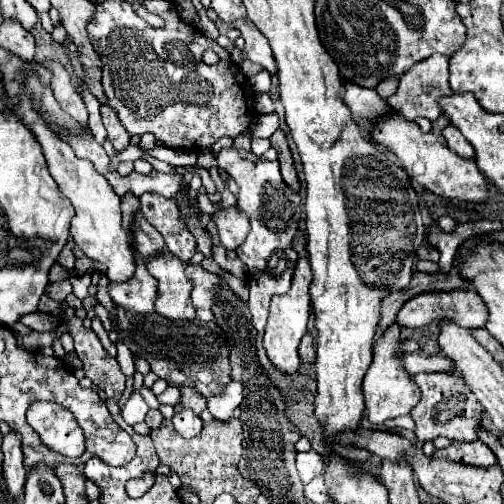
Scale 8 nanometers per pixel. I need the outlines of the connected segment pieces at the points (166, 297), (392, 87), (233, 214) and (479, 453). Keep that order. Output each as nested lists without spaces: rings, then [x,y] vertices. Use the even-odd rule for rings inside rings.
[[[168,253],[160,255],[160,259],[148,259],[148,271],[158,281],[156,313],[172,321],[196,319],[196,307],[190,299],[184,263]]]
[[[384,79],[384,83],[380,83],[380,87],[376,87],[376,91],[382,99],[392,97],[396,93],[396,89],[398,89],[398,79]]]
[[[236,205],[218,209],[212,215],[212,223],[216,225],[220,243],[224,245],[226,251],[236,251],[246,241],[248,231],[250,231],[250,221],[246,213],[242,213]]]
[[[482,441],[454,443],[454,445],[448,445],[446,449],[434,451],[434,457],[448,459],[454,463],[464,463],[464,465],[474,465],[474,467],[494,467],[496,465],[496,455],[492,455],[492,451]]]

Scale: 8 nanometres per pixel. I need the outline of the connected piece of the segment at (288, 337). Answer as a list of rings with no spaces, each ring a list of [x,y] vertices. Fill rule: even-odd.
[[[302,233],[296,235],[296,243],[294,243],[296,251],[298,251],[298,265],[294,271],[294,279],[292,279],[292,287],[286,295],[276,295],[270,301],[270,315],[268,315],[268,323],[266,323],[266,333],[264,333],[264,349],[266,355],[270,359],[270,363],[282,371],[284,375],[294,375],[300,369],[300,357],[298,357],[298,343],[302,339],[302,335],[306,333],[306,323],[310,319],[310,281],[312,281],[312,271],[310,271],[310,263],[308,263],[308,255],[306,255],[306,245],[304,245],[304,237]]]

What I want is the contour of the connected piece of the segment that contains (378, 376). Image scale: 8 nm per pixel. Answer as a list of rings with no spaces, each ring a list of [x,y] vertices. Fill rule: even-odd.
[[[394,323],[392,327],[388,327],[388,331],[384,331],[384,335],[380,335],[380,339],[376,339],[374,345],[374,361],[366,371],[362,383],[364,399],[366,399],[366,415],[372,425],[384,425],[388,419],[396,419],[400,415],[410,413],[410,409],[420,399],[418,387],[412,383],[404,367],[400,367],[400,359],[396,359],[396,355],[400,353],[398,343],[400,343],[400,327]]]

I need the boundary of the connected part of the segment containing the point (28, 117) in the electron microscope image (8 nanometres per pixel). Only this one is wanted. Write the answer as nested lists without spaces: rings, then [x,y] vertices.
[[[24,93],[20,97],[16,113],[22,117],[22,121],[30,127],[30,131],[40,141],[42,151],[46,155],[50,175],[58,183],[60,193],[66,199],[70,199],[70,203],[76,211],[74,219],[72,219],[72,227],[70,227],[70,235],[72,235],[76,247],[80,247],[84,251],[84,255],[90,257],[92,261],[102,263],[110,281],[130,279],[132,271],[134,271],[134,259],[132,259],[132,249],[128,247],[128,237],[124,235],[124,229],[120,223],[120,219],[122,219],[120,197],[114,193],[110,183],[104,179],[104,175],[100,175],[94,169],[94,165],[90,161],[76,157],[74,149],[48,127],[44,117],[34,109],[34,97],[32,95]]]

